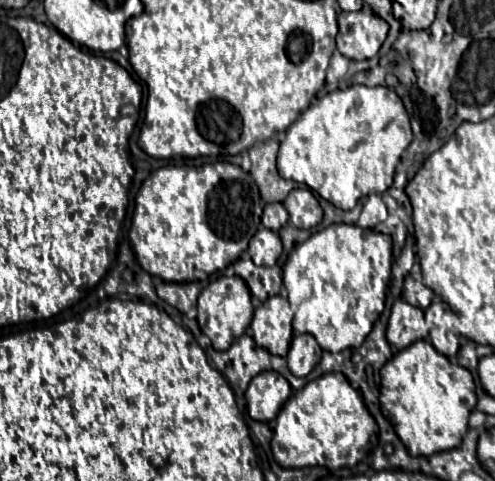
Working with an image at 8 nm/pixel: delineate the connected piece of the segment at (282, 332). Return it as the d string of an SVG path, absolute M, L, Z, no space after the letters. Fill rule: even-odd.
M281 295L269 297L261 307L254 310L251 331L256 345L267 349L271 355L285 357L293 337L291 329L293 309Z

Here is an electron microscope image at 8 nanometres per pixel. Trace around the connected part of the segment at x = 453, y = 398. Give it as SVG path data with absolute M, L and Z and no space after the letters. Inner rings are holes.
M421 339L407 349L401 349L381 369L379 403L409 455L421 457L461 445L461 439L469 429L469 413L477 405L477 395L471 373L465 367L451 363L445 355L437 353L429 341Z

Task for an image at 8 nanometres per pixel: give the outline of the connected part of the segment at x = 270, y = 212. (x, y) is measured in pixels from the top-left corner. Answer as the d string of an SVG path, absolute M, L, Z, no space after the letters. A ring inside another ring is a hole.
M281 203L265 205L265 211L263 211L263 225L265 227L269 227L271 231L279 231L287 221L289 221L289 215Z

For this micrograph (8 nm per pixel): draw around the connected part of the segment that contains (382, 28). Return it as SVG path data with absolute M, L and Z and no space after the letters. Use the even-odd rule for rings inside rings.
M363 11L341 13L337 21L339 21L337 49L347 59L355 61L375 57L389 31L389 25L381 17L367 15Z

